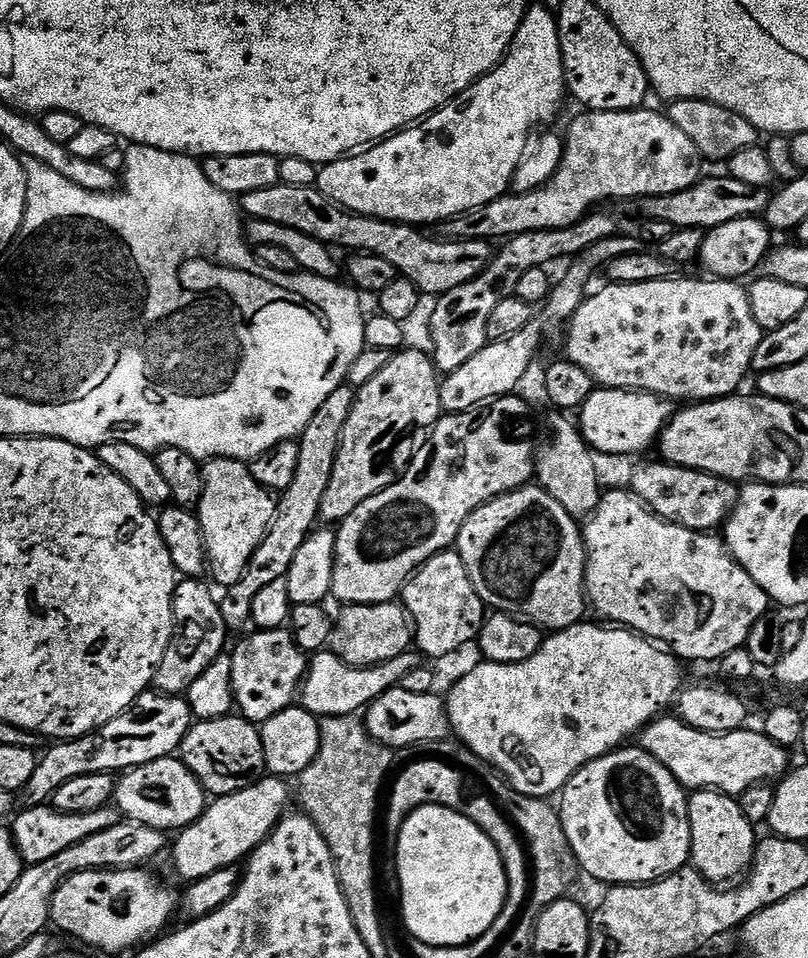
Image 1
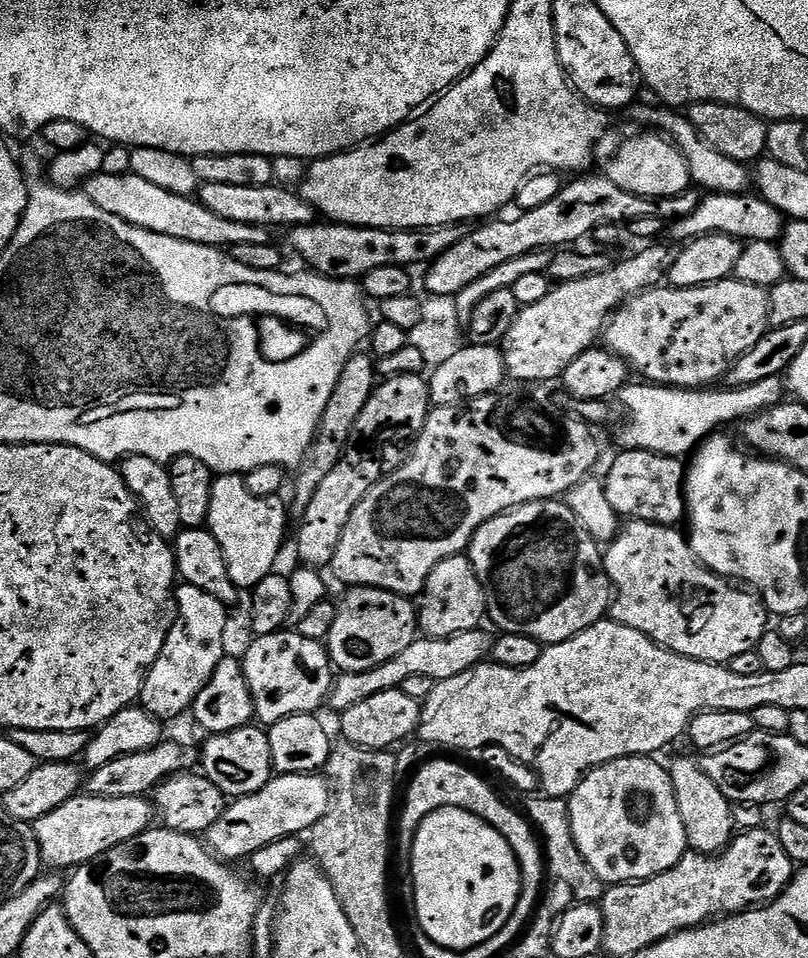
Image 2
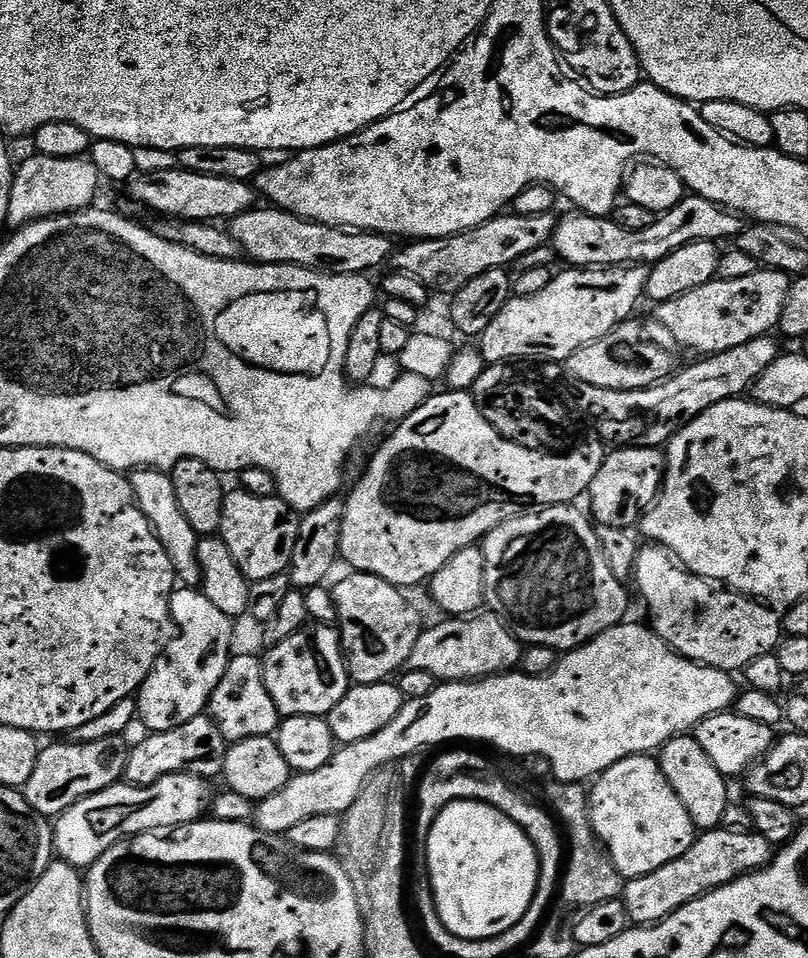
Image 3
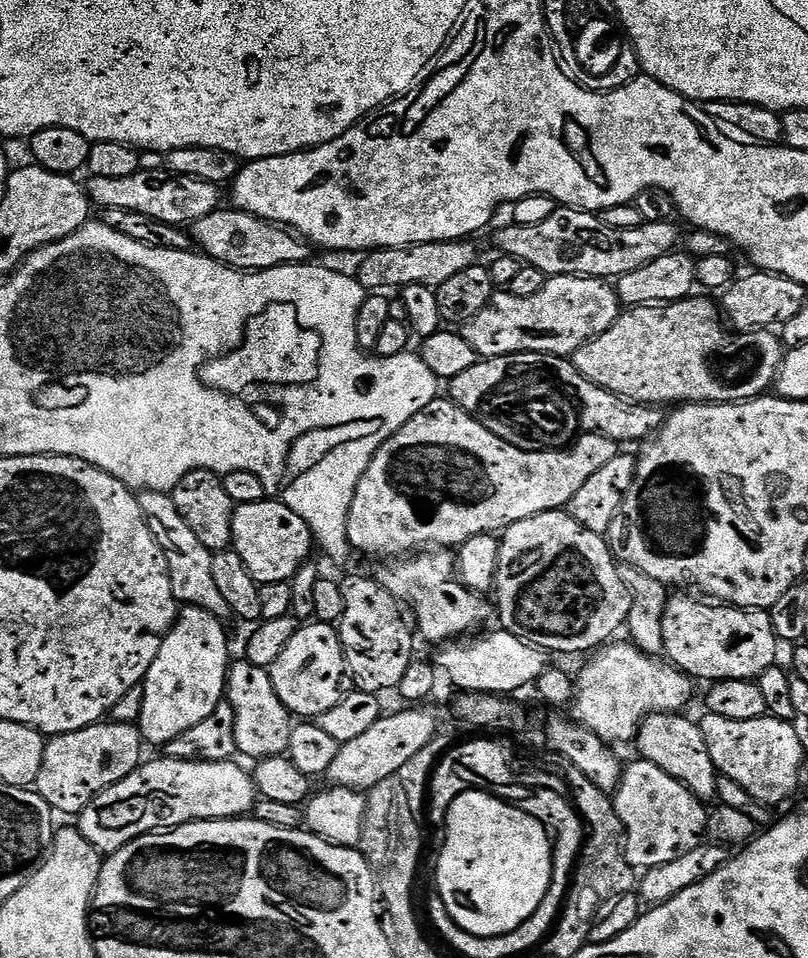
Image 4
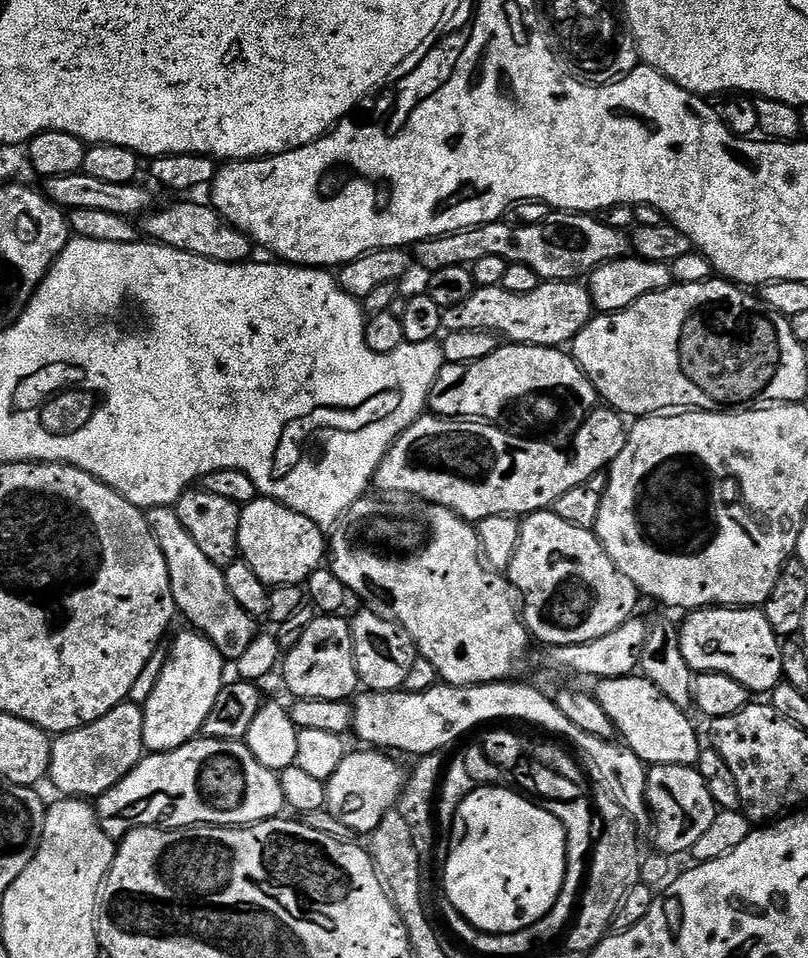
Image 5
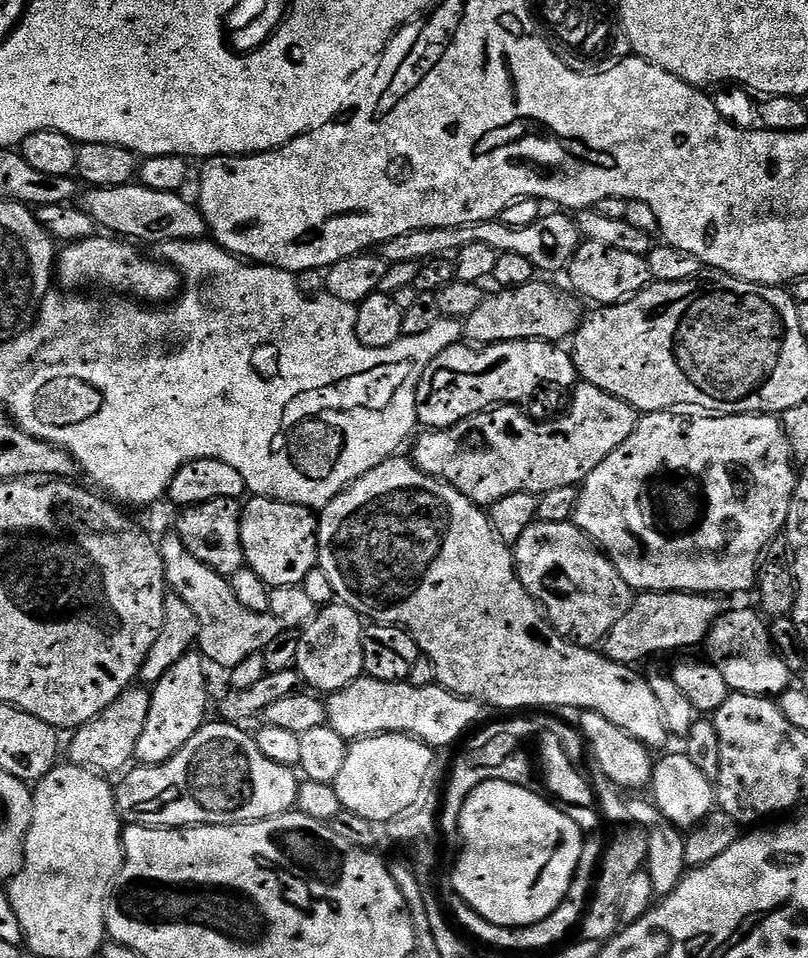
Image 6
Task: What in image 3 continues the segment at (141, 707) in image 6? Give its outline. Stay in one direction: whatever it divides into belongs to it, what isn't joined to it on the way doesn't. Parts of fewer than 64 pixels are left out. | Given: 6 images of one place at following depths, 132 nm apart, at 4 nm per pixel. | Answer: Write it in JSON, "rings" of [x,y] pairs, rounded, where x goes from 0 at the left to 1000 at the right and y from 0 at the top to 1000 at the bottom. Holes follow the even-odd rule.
{"rings":[[[142,768],[126,770],[126,775],[80,775],[64,777],[61,781],[51,780],[42,808],[37,808],[37,816],[32,816],[27,824],[32,837],[48,852],[68,854],[77,852],[83,843],[92,841],[101,833],[150,817],[160,783],[160,778],[152,777],[153,775],[150,769]]]}

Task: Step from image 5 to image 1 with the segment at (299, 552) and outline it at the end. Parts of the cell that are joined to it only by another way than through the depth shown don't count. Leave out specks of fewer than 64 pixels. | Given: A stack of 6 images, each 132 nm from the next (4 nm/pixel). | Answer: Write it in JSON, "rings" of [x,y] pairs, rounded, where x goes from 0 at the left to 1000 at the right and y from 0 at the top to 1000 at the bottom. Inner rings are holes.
{"rings":[[[261,479],[251,485],[251,490],[252,515],[245,527],[245,538],[257,575],[257,597],[274,610],[274,615],[281,616],[297,606],[300,599],[304,599],[304,591],[314,574],[319,574],[327,558],[332,555],[332,550],[337,547],[337,542],[342,539],[344,522],[330,509],[314,503],[311,487],[303,481]]]}

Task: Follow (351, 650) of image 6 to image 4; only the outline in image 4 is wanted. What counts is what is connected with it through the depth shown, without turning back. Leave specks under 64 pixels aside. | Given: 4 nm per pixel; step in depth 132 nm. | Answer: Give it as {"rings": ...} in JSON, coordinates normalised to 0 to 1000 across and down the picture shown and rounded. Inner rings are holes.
{"rings":[[[395,649],[368,654],[364,666],[354,670],[349,683],[344,683],[344,691],[337,693],[334,700],[339,721],[363,748],[390,749],[403,745],[403,741],[418,737],[428,724],[427,719],[421,719],[421,713],[428,710],[428,694],[420,659],[412,652]]]}

